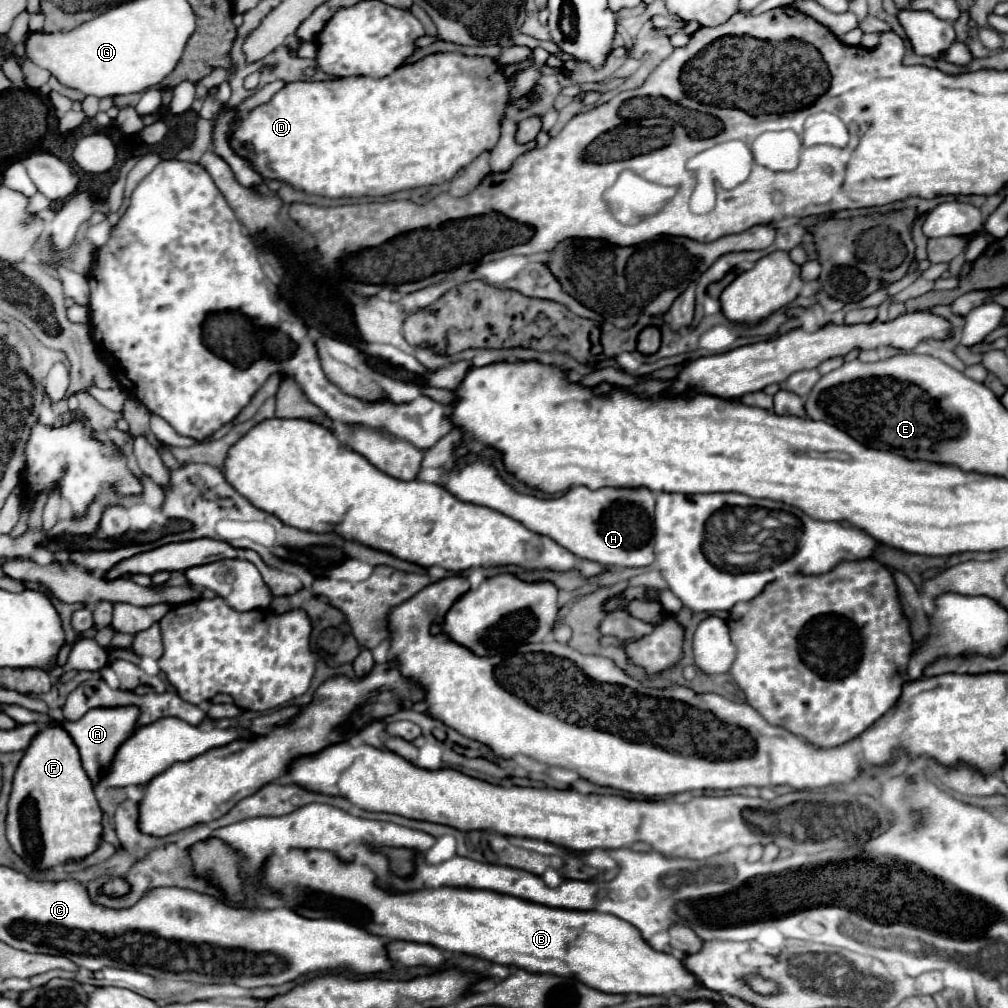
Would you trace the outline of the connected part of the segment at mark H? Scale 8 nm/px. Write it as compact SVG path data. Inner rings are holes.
M489 459L475 461L471 465L465 465L463 469L445 469L445 489L451 491L457 499L483 505L489 509L495 509L519 523L523 523L529 531L535 531L539 535L547 535L555 539L561 547L571 551L573 555L603 563L607 567L649 567L655 561L653 553L653 509L655 509L655 495L649 489L615 489L615 487L603 487L603 489L587 489L587 487L571 487L565 495L557 499L537 499L533 495L523 495L513 491L495 471Z

